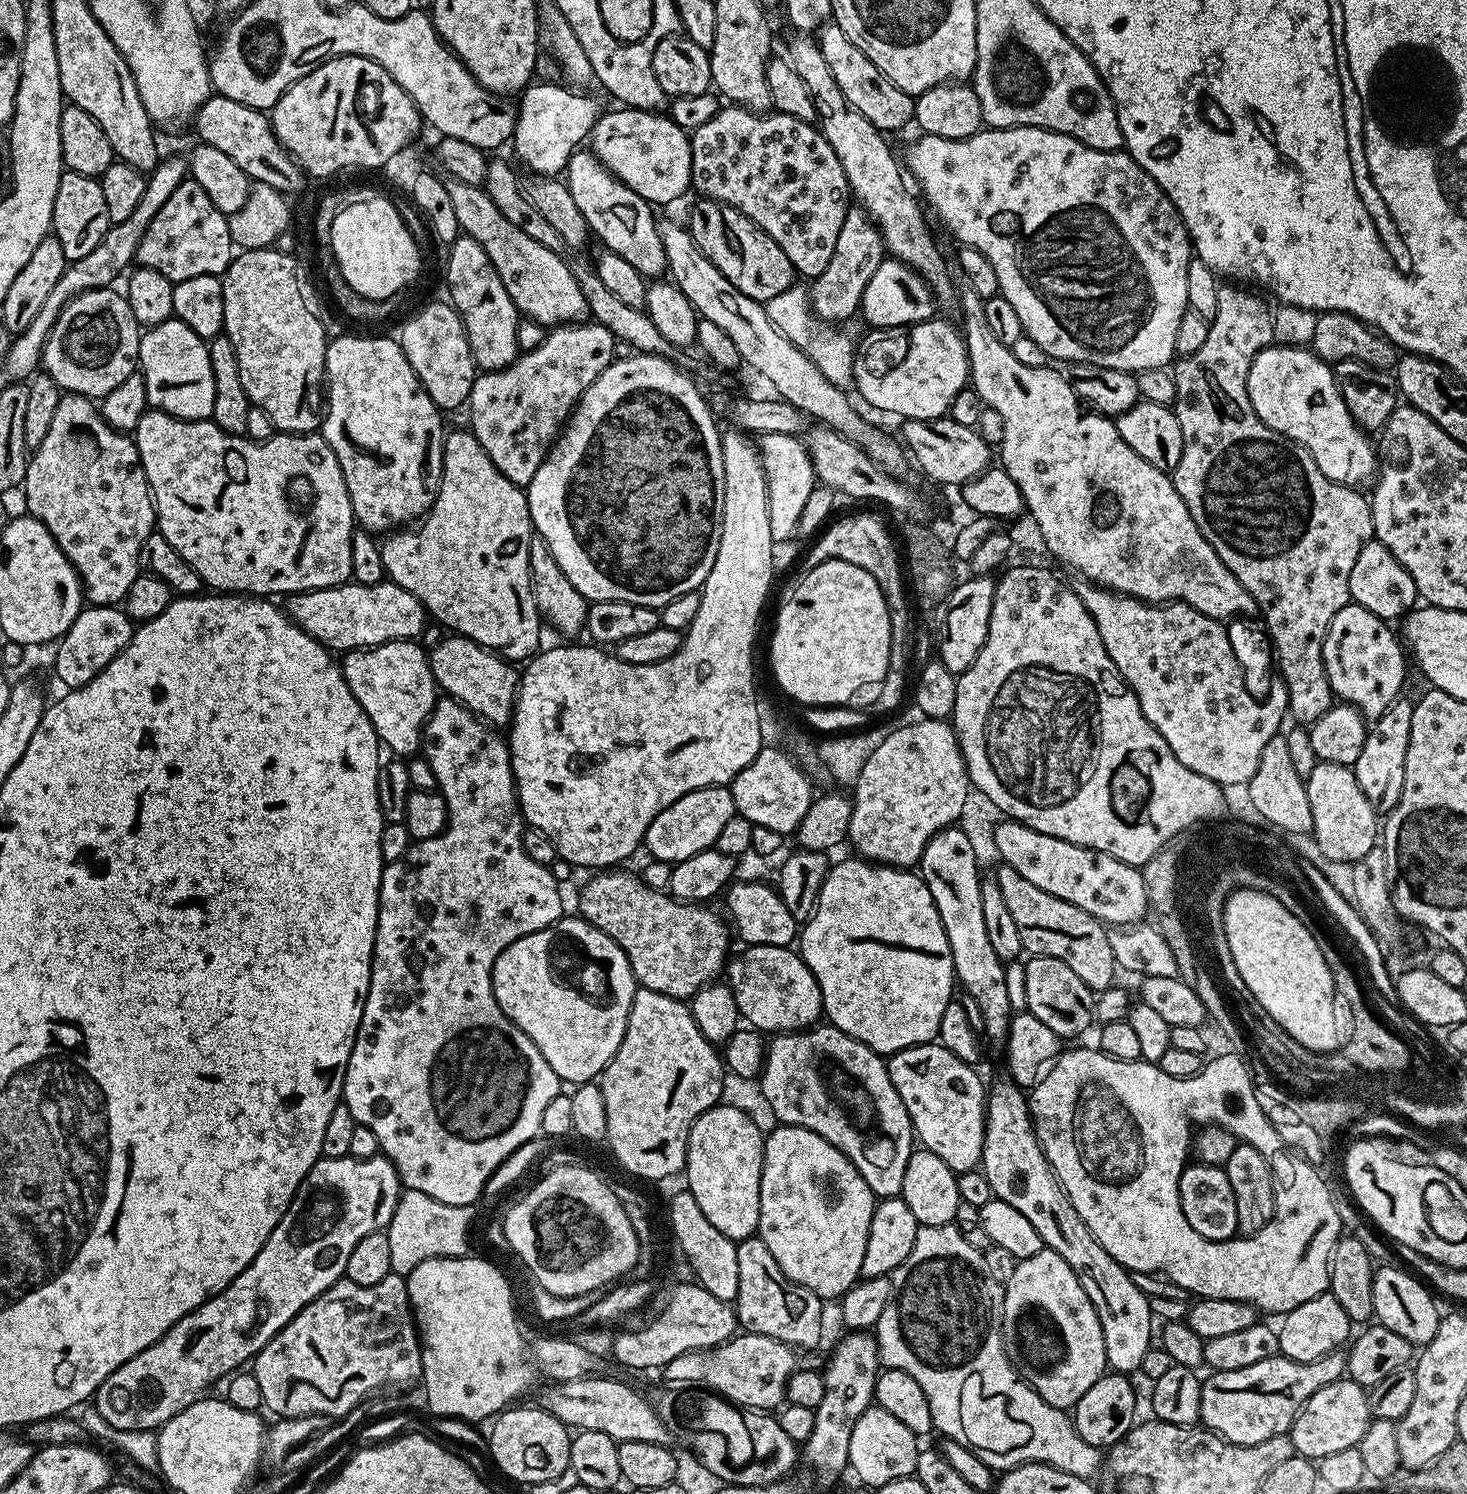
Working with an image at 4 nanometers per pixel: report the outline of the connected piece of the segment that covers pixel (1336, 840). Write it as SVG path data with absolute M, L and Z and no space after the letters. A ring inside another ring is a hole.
M1318 762L1306 783L1312 815L1310 836L1316 839L1316 848L1326 859L1348 866L1377 847L1378 813L1362 792L1349 765Z

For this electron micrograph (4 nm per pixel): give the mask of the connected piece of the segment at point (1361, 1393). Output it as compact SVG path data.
M1347 1378L1330 1382L1330 1386L1322 1386L1322 1390L1313 1394L1294 1418L1290 1435L1296 1447L1296 1455L1318 1462L1326 1454L1355 1448L1362 1434L1366 1434L1371 1419L1373 1415L1368 1408L1368 1392L1365 1388Z

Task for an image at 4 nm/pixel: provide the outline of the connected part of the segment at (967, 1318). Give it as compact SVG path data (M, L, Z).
M955 1223L943 1224L942 1226L922 1226L914 1238L914 1250L910 1250L910 1258L906 1258L906 1262L902 1262L902 1266L898 1266L890 1274L894 1289L892 1298L882 1310L882 1318L878 1318L874 1329L876 1345L880 1351L880 1363L884 1368L906 1370L906 1374L910 1374L910 1378L916 1379L918 1386L922 1386L923 1392L926 1393L926 1402L930 1402L933 1429L937 1433L941 1432L941 1437L969 1448L988 1468L1007 1470L1016 1468L1019 1464L1049 1464L1058 1470L1066 1470L1066 1474L1085 1478L1095 1477L1102 1468L1101 1449L1090 1446L1090 1442L1082 1442L1076 1425L1072 1422L1071 1415L1065 1409L1055 1408L1045 1402L1027 1382L1020 1379L1019 1372L1008 1360L1008 1355L1004 1349L1004 1337L1000 1335L997 1324L1002 1318L1004 1284L1001 1281L996 1281L996 1276L992 1273L992 1268L988 1265L986 1257L988 1256L983 1251L970 1245Z

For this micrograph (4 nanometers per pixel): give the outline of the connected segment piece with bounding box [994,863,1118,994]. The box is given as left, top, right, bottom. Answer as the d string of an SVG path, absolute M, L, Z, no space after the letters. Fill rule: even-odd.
M1001 863L1000 869L994 872L994 878L1006 898L1006 906L1014 917L1014 926L1018 926L1018 938L1022 938L1024 952L1034 956L1058 958L1086 982L1093 993L1105 992L1113 987L1112 980L1118 973L1118 965L1110 950L1109 929L1101 921L1096 920L1086 910L1050 894L1046 890L1038 890L1034 882L1022 878L1018 870L1009 864Z

